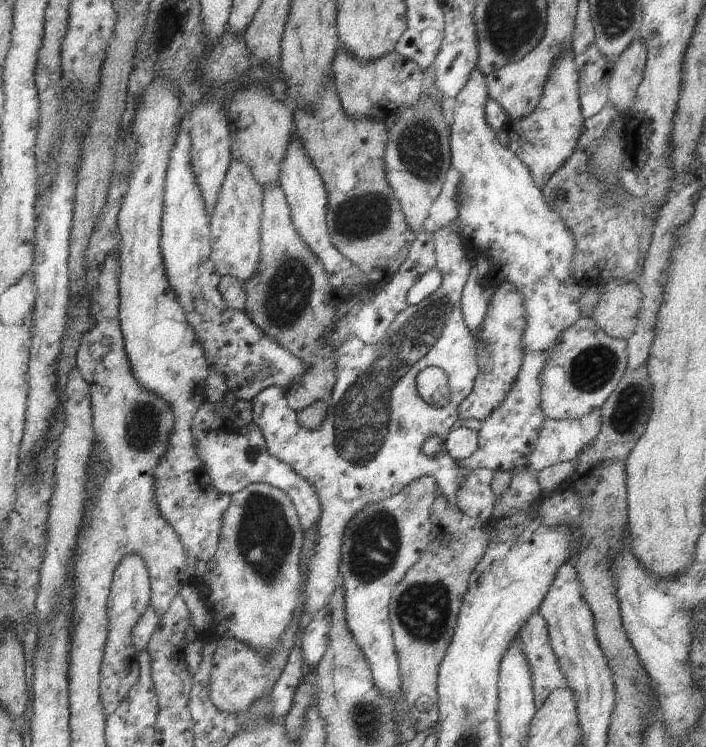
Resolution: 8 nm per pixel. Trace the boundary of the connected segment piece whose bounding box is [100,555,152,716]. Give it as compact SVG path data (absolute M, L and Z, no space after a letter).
M127 555L119 563L114 574L109 602L110 627L108 641L102 660L102 682L100 694L107 716L112 715L126 700L133 685L139 682L141 666L138 662L139 650L134 643L134 628L151 606L152 586L150 570L139 555Z

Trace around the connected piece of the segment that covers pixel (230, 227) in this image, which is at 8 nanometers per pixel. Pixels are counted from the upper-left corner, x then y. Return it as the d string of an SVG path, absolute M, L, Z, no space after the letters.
M233 160L212 212L211 258L221 278L231 276L246 283L258 272L259 263L262 261L264 191L264 186L255 178L253 171L245 163L235 163Z

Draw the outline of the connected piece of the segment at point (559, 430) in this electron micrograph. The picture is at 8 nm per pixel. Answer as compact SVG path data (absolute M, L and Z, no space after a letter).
M595 409L590 415L585 415L580 419L558 421L547 418L541 429L536 449L530 456L529 466L536 472L540 472L557 463L576 461L579 453L599 436L601 429L602 409Z

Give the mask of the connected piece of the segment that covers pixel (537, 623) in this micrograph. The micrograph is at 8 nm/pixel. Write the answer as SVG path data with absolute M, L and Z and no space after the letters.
M540 612L535 613L517 639L524 646L531 665L536 702L540 709L555 690L569 688L558 655L554 653L546 618Z

